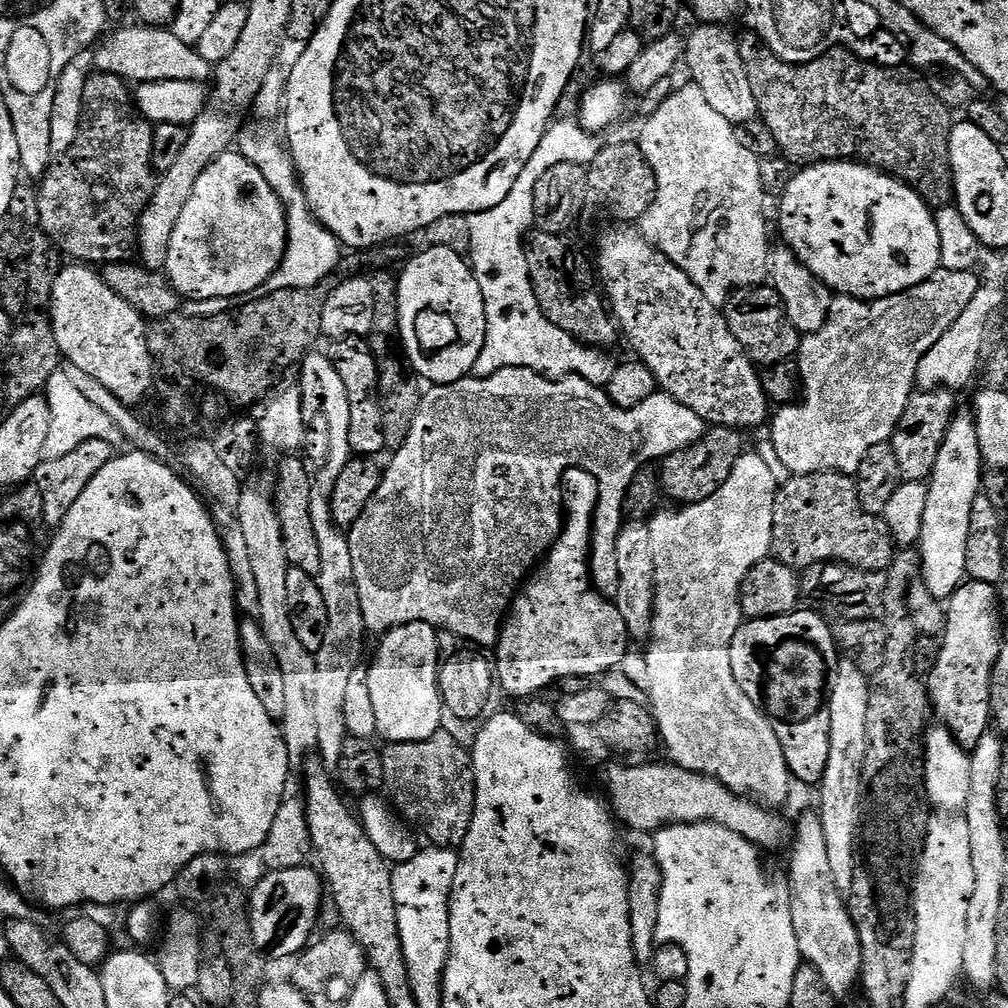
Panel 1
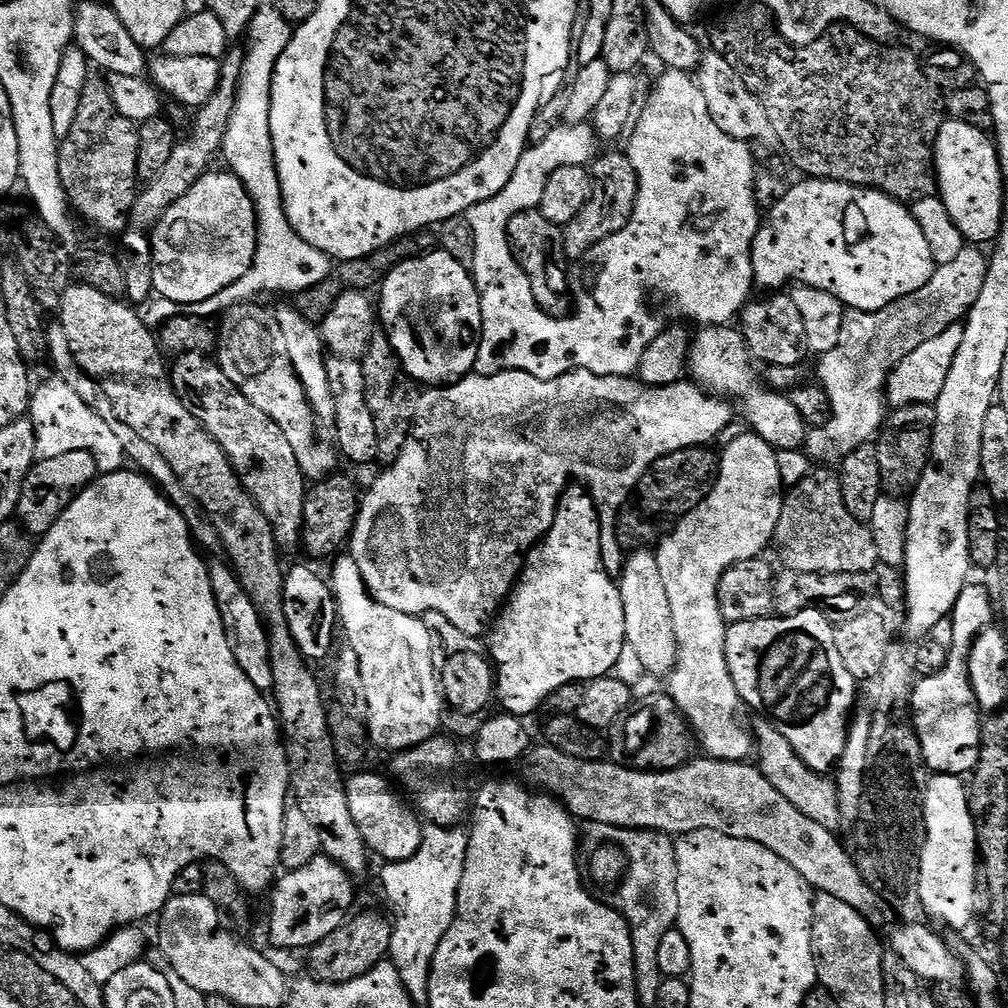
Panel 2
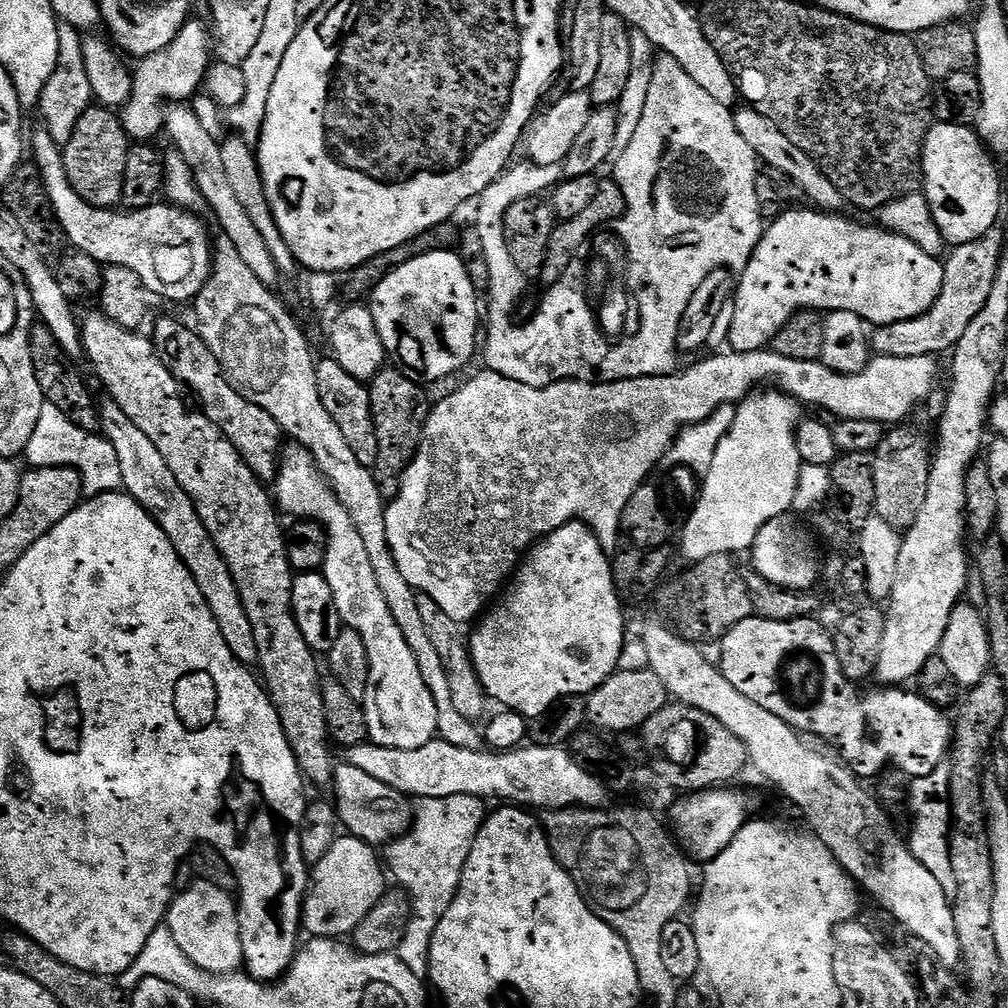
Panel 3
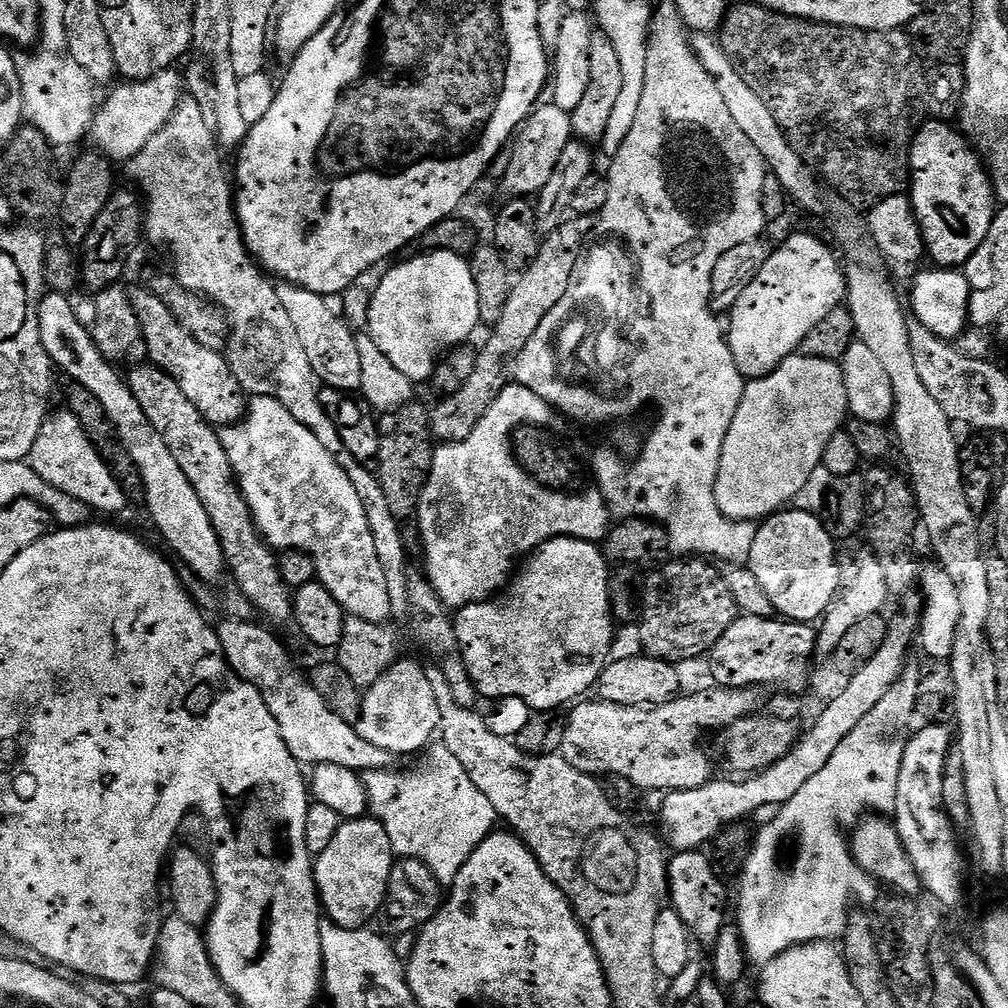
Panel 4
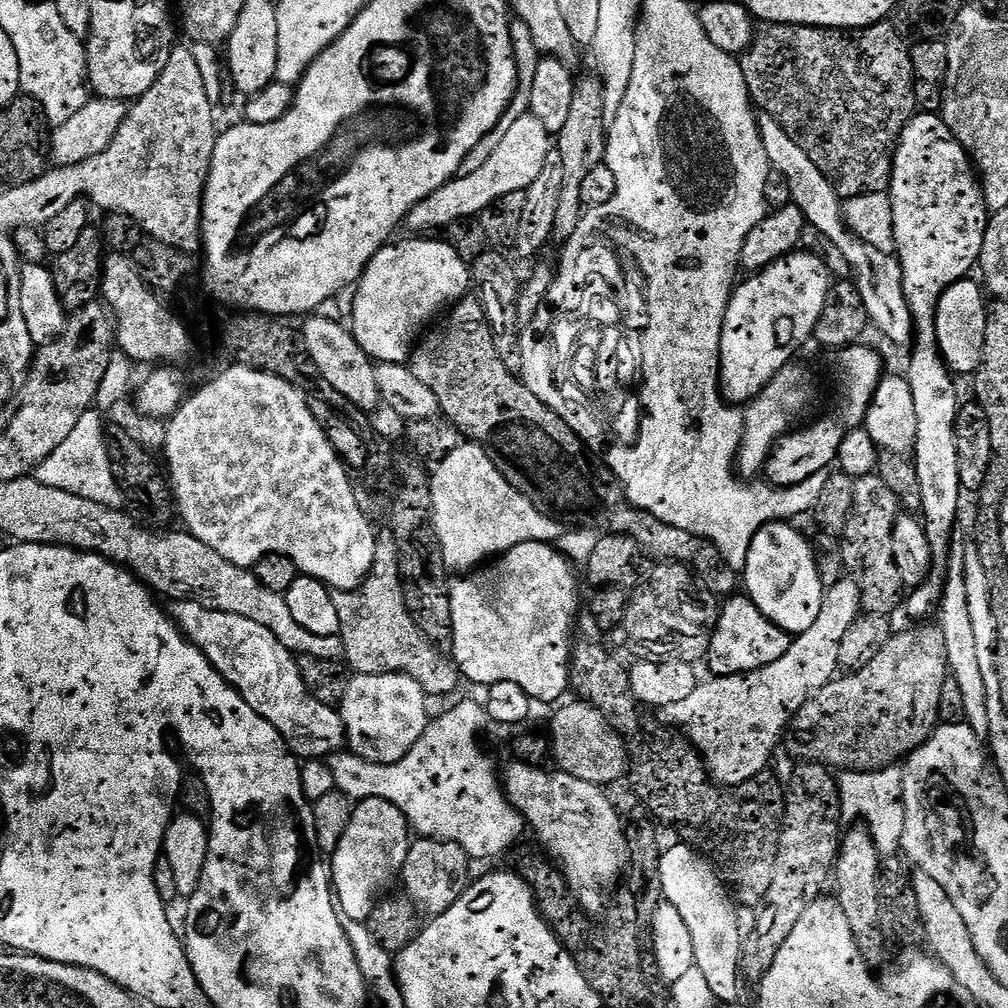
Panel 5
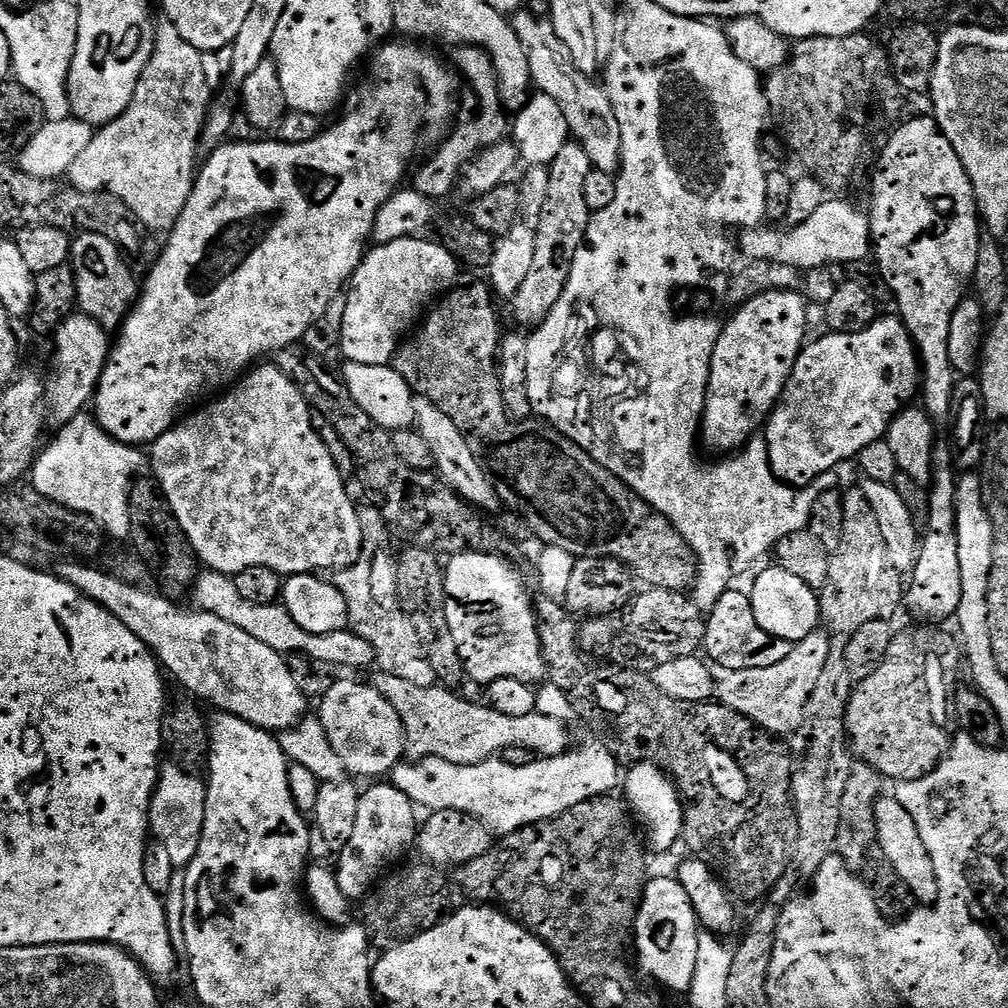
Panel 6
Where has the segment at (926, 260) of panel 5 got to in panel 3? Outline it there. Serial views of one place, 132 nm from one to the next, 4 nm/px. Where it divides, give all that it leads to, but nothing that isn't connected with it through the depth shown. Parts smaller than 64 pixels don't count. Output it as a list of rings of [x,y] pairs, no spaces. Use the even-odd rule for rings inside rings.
[[[933,123],[924,139],[924,183],[922,191],[930,202],[930,212],[938,222],[938,230],[942,230],[945,241],[955,246],[974,242],[982,238],[982,234],[997,227],[996,219],[1000,216],[1000,176],[996,173],[997,161],[985,148],[980,137],[969,126],[957,124]]]

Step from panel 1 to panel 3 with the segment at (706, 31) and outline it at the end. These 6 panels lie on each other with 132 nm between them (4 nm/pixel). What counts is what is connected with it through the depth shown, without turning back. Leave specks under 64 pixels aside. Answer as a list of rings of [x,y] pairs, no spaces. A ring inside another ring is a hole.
[[[751,106],[743,107],[735,109],[734,119],[738,134],[746,138],[746,146],[750,146],[750,150],[754,150],[756,157],[763,163],[765,160],[773,168],[771,169],[773,173],[781,172],[782,175],[789,176],[808,195],[809,205],[825,212],[839,213],[843,209],[840,207],[845,207],[846,201],[844,195],[838,190],[838,186],[834,186],[834,182],[830,182],[830,178],[822,174],[820,167],[806,154],[802,154],[802,150],[798,150],[798,146],[794,146],[794,142],[790,142],[790,138],[786,138],[786,134],[782,134],[782,130],[774,126],[774,122],[770,122],[770,118],[758,114]]]

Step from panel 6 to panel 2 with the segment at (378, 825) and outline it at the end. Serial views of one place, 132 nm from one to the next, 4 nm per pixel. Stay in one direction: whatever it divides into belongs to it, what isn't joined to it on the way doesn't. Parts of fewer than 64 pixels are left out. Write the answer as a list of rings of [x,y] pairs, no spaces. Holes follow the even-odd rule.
[[[323,854],[314,857],[306,866],[293,872],[285,871],[275,881],[276,901],[268,912],[268,936],[276,948],[311,950],[322,938],[334,934],[349,919],[356,900],[356,888],[352,885],[353,873]]]

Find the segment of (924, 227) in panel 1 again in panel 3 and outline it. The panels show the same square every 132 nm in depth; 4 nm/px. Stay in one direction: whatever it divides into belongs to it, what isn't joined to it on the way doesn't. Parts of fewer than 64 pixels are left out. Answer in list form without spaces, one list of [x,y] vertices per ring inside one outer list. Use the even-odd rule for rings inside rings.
[[[803,206],[804,208],[792,208],[784,210],[779,217],[771,221],[765,227],[763,234],[760,236],[758,246],[754,250],[754,254],[750,258],[748,264],[743,265],[739,274],[738,283],[735,285],[734,291],[734,320],[730,325],[728,345],[727,347],[733,352],[763,352],[771,345],[772,339],[778,334],[778,330],[782,330],[782,326],[786,326],[786,322],[790,322],[790,318],[794,318],[796,312],[814,311],[821,314],[830,312],[853,312],[858,314],[869,325],[883,326],[893,324],[894,322],[902,322],[910,318],[918,318],[926,310],[930,310],[930,306],[934,306],[934,302],[939,300],[940,291],[942,290],[942,282],[944,281],[944,266],[937,257],[926,254],[926,250],[918,250],[918,246],[914,246],[914,242],[910,242],[910,238],[902,238],[893,232],[887,232],[886,229],[872,224],[859,224],[856,220],[847,220],[844,214],[834,212],[825,212],[817,210],[812,206]]]

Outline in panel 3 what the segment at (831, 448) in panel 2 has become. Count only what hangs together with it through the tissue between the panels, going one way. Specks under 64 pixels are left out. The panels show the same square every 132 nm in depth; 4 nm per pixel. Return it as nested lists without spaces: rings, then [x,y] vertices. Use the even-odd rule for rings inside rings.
[[[994,227],[974,242],[955,245],[951,249],[952,257],[950,252],[943,261],[944,281],[939,300],[918,318],[877,327],[870,336],[871,351],[878,356],[914,358],[955,349],[962,334],[966,334],[966,326],[974,322],[978,310],[982,310],[982,306],[986,306],[986,298],[990,298],[990,286],[994,286],[998,262],[1006,251],[1004,236],[1000,231],[999,227]],[[944,308],[948,312],[944,312]]]

